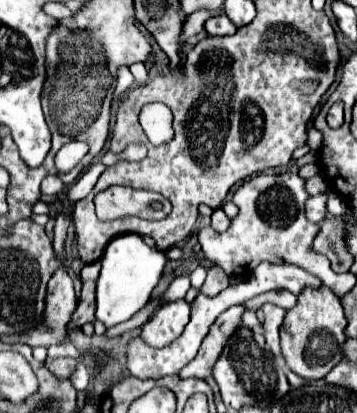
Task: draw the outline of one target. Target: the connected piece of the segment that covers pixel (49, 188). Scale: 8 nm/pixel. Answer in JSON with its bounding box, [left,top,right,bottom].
[42,177,64,195]

